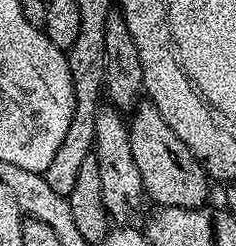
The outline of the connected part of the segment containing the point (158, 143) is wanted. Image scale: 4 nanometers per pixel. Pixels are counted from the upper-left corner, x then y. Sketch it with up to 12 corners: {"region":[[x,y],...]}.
{"region":[[137,102],[128,132],[144,195],[160,207],[203,207],[208,172]]}

